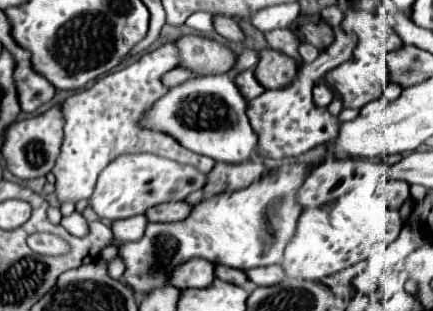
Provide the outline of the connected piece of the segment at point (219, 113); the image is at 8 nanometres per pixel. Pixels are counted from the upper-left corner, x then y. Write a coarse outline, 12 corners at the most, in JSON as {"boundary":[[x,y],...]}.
{"boundary":[[231,71],[167,91],[143,125],[223,163],[259,157]]}

